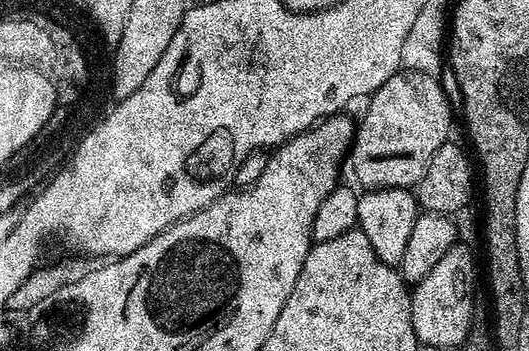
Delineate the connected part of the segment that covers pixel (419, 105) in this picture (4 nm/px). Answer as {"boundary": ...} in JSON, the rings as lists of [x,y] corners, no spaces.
{"boundary":[[[413,70],[398,71],[368,98],[366,105],[369,106],[366,107],[361,121],[359,117],[351,146],[353,177],[362,190],[413,189],[419,185],[435,151],[443,147],[451,137],[449,128],[453,125],[453,113],[449,110],[449,97],[439,82],[441,81],[431,74],[420,74]]]}

